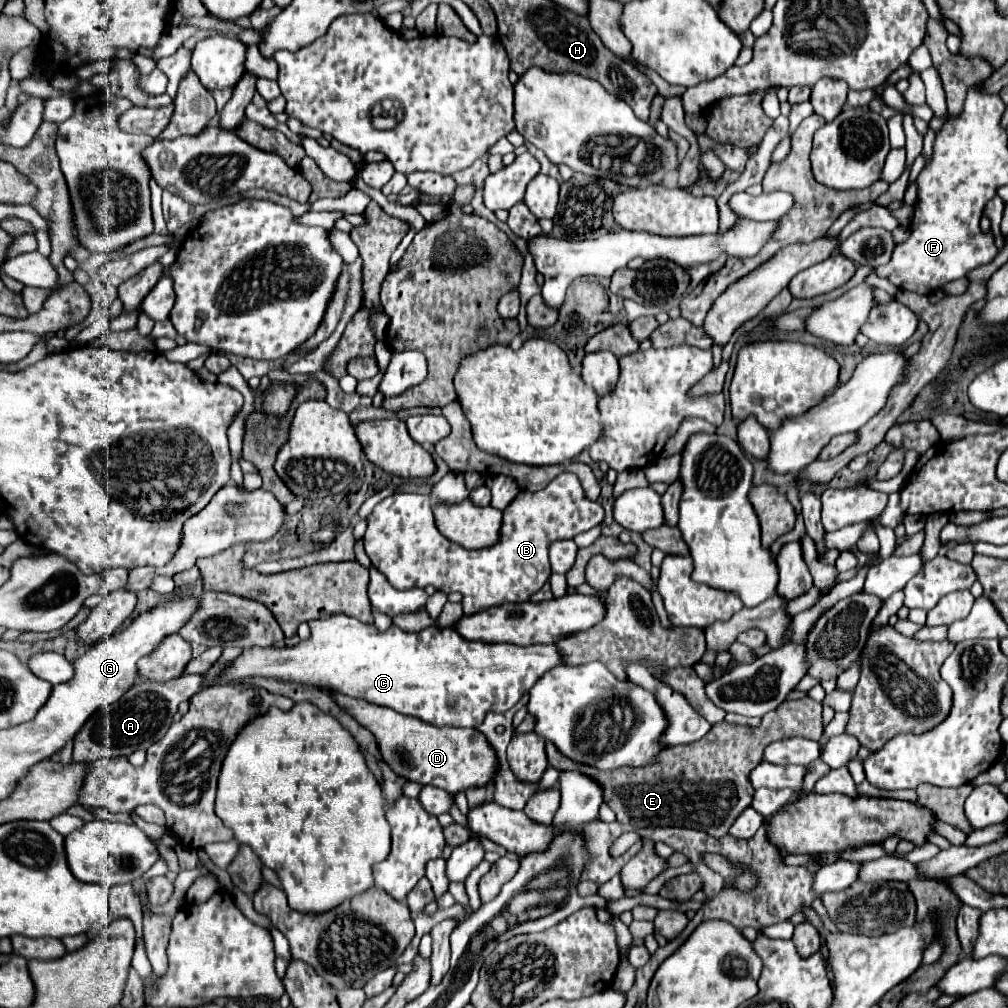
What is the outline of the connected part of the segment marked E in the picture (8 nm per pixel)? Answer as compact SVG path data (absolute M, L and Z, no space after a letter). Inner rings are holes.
M807 698L807 712L803 712L799 720L805 722L805 714L809 714L809 728L799 728L799 724L795 724L795 720L789 716L763 716L761 722L761 718L727 714L725 722L715 724L699 742L691 742L687 746L671 746L661 752L657 764L649 764L639 770L621 768L601 772L595 766L585 766L567 760L551 742L547 742L547 758L549 766L553 766L559 772L577 770L585 776L591 776L603 788L603 802L617 814L617 820L621 824L631 824L635 828L687 826L721 838L727 834L737 816L751 804L755 790L747 776L761 762L761 754L767 744L791 736L803 736L819 742L821 736L831 738L835 734L845 732L845 726L849 722L847 712L837 712L823 732L821 702L815 702L811 698ZM737 724L759 728L743 728Z

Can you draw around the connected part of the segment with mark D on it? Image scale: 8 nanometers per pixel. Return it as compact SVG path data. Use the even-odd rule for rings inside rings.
M331 694L331 698L375 736L383 762L387 762L387 766L397 776L403 776L409 782L431 784L449 794L457 794L459 790L477 788L495 778L497 756L487 738L475 728L435 728L431 724L423 724L423 720L415 720L413 716L403 716L391 708L367 704L367 700L335 694Z

